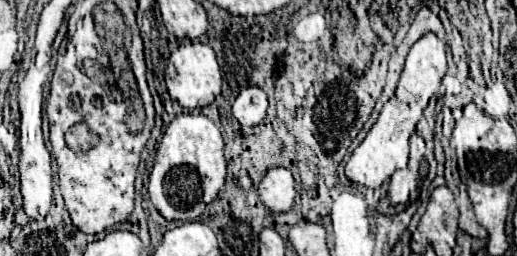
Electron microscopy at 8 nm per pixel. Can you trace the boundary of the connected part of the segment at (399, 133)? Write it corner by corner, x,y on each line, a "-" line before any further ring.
424,34
408,52
406,66
398,80
394,96
382,106
378,120
368,130
366,138
360,146
352,152
350,160
346,162
346,176
360,186
366,188
380,188
398,168
406,166
408,162
408,138
414,132
418,120
422,118
428,100
436,94
442,76
446,74
446,44
438,40
436,34

